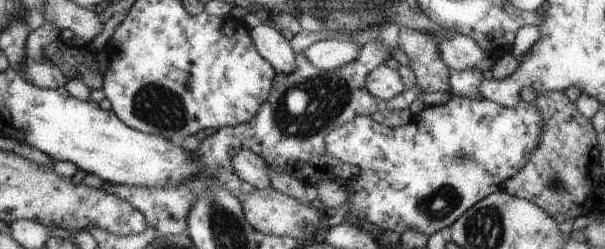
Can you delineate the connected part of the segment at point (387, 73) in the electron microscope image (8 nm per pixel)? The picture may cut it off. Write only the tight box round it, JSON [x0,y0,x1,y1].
[363,65,407,100]

